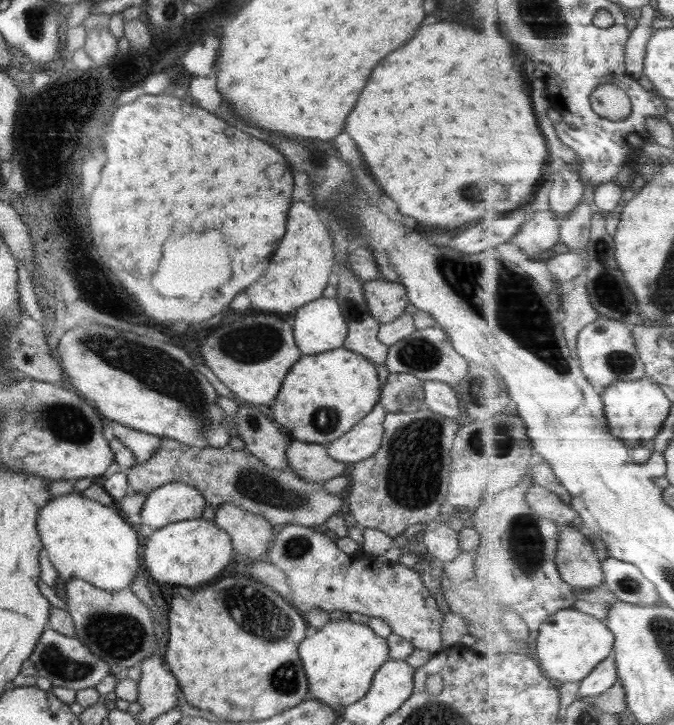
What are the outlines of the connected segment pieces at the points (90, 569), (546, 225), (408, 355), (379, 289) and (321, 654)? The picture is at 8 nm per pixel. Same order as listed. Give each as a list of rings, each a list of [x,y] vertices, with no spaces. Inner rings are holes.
[[[80,492],[52,498],[38,512],[36,518],[38,535],[40,535],[44,553],[58,571],[62,583],[79,578],[97,586],[99,589],[116,592],[128,588],[142,568],[141,554],[143,540],[133,530],[115,506],[102,505],[97,501],[85,498]]]
[[[553,211],[536,212],[535,217],[526,223],[511,242],[526,257],[540,261],[540,258],[561,242],[562,220]]]
[[[440,326],[415,331],[389,346],[386,360],[388,372],[413,374],[421,381],[440,381],[454,387],[469,373],[469,361],[458,354]]]
[[[383,278],[365,281],[363,295],[370,314],[380,323],[396,320],[409,304],[406,287]]]
[[[349,619],[330,620],[316,634],[305,637],[298,647],[309,682],[309,698],[328,706],[350,706],[369,691],[374,673],[389,658],[389,646],[384,638],[376,636],[368,625]]]

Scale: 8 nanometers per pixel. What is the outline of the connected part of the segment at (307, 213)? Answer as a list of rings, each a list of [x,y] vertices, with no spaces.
[[[294,202],[288,212],[286,236],[282,240],[284,244],[280,242],[274,258],[268,264],[266,274],[246,290],[252,302],[248,310],[286,314],[323,296],[328,276],[334,266],[334,244],[328,228],[320,222],[318,212],[306,202]]]

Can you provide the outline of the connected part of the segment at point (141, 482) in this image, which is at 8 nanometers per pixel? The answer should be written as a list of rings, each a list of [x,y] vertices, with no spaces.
[[[162,437],[157,451],[143,463],[138,463],[133,467],[124,470],[127,476],[129,489],[131,492],[149,492],[158,489],[170,482],[186,483],[200,492],[200,495],[215,510],[225,504],[232,504],[240,509],[261,515],[268,520],[270,525],[278,528],[284,525],[294,525],[314,527],[325,524],[326,520],[334,514],[346,513],[346,503],[344,493],[340,496],[330,494],[324,489],[322,482],[308,482],[300,478],[290,468],[276,470],[264,464],[259,458],[256,458],[250,451],[235,450],[228,443],[220,448],[214,447],[195,447],[182,444],[171,438]]]

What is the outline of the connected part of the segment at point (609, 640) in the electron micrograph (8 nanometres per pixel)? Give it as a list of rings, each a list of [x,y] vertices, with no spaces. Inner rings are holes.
[[[578,608],[553,614],[543,625],[537,639],[537,660],[546,676],[555,683],[584,681],[615,652],[617,636],[602,619]]]

